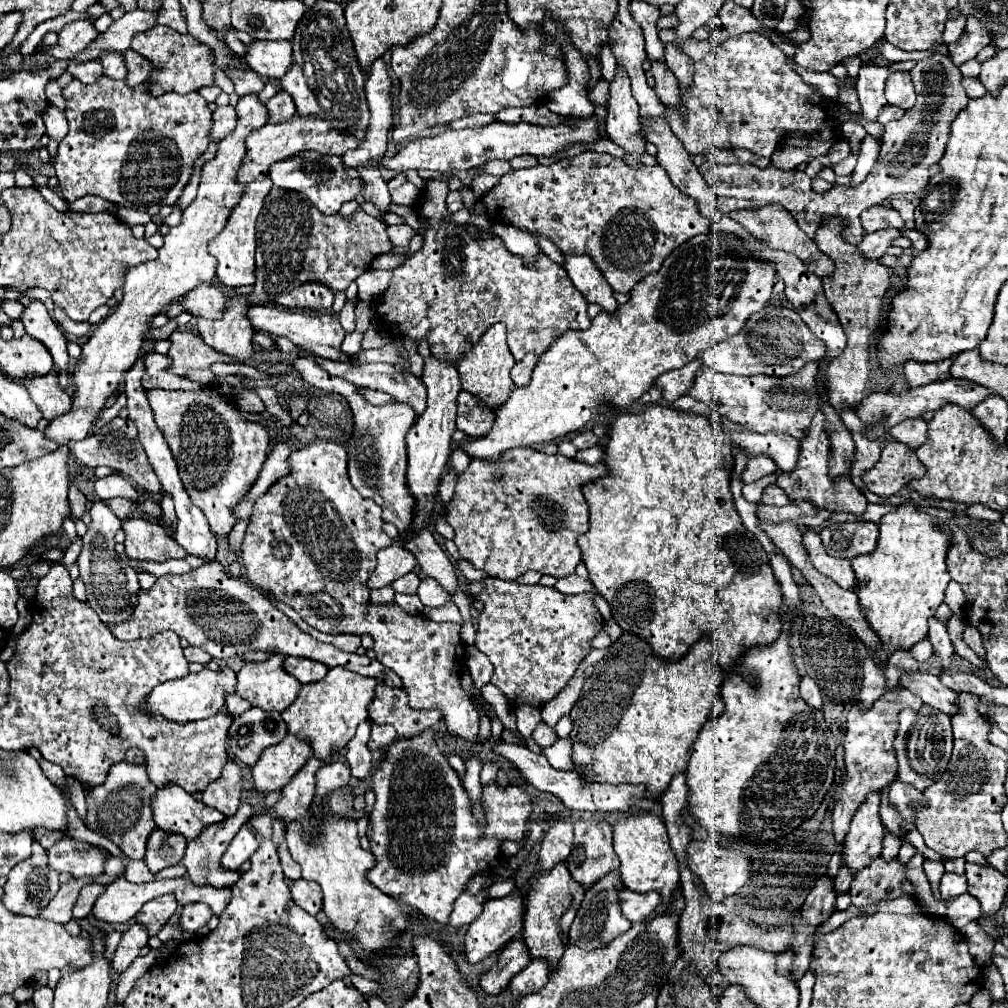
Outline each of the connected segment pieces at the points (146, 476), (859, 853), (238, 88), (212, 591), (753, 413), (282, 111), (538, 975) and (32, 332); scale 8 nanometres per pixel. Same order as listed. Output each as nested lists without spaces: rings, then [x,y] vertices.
[[[113,418],[111,422],[107,422],[99,434],[91,434],[85,440],[79,442],[71,442],[71,450],[75,454],[75,458],[79,462],[83,462],[85,466],[111,466],[117,472],[123,472],[127,476],[131,476],[141,488],[145,488],[147,492],[161,492],[161,484],[157,482],[153,468],[149,466],[149,460],[145,458],[145,450],[143,446],[137,442],[137,426],[133,422],[129,422],[129,418]]]
[[[881,790],[869,792],[867,800],[855,812],[851,820],[851,830],[845,836],[843,864],[849,866],[853,872],[859,872],[869,864],[869,858],[881,854],[885,834],[885,824],[879,816],[881,794]]]
[[[231,66],[231,68],[225,68],[225,74],[229,76],[229,80],[233,80],[235,92],[239,96],[243,96],[243,94],[257,94],[257,92],[263,90],[263,80],[251,68],[233,68]]]
[[[219,560],[207,562],[187,574],[165,574],[149,590],[137,592],[137,606],[125,622],[107,624],[111,634],[119,640],[153,638],[163,630],[171,630],[185,638],[191,646],[199,646],[213,658],[227,660],[231,656],[243,656],[245,652],[281,652],[285,656],[301,656],[323,662],[325,666],[345,666],[361,676],[377,678],[381,684],[401,688],[401,678],[393,670],[381,666],[377,658],[349,654],[335,646],[321,644],[307,632],[277,610],[269,598],[243,580],[229,576]]]
[[[817,362],[805,364],[795,376],[733,376],[713,368],[703,368],[697,376],[689,396],[705,402],[715,414],[739,422],[753,432],[787,432],[795,438],[805,438],[807,428],[817,412],[817,394],[813,394],[813,376],[817,376]]]
[[[285,90],[277,92],[277,94],[267,102],[267,110],[269,110],[269,114],[271,114],[269,120],[275,120],[275,122],[281,122],[281,120],[285,120],[285,118],[291,118],[291,116],[297,112],[293,98],[291,98]]]
[[[533,958],[527,968],[517,972],[511,980],[511,994],[517,998],[517,994],[529,994],[537,988],[541,988],[547,982],[549,976],[549,962],[545,958]]]
[[[31,300],[21,314],[21,322],[25,326],[25,332],[37,340],[41,340],[47,350],[51,352],[53,360],[55,360],[55,368],[61,374],[61,386],[67,390],[69,388],[69,356],[67,356],[67,348],[65,348],[65,334],[63,330],[57,326],[57,322],[49,316],[45,304],[41,300]]]

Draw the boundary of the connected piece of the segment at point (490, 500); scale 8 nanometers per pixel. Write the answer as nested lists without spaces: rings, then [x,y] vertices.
[[[511,448],[507,450],[505,454],[501,454],[499,462],[497,460],[471,460],[471,464],[467,466],[467,470],[459,476],[459,482],[457,482],[457,492],[453,494],[451,502],[447,504],[447,518],[449,518],[449,524],[453,526],[455,530],[455,538],[453,542],[457,544],[459,548],[459,554],[461,558],[469,560],[475,568],[479,570],[485,570],[489,576],[499,576],[499,578],[505,578],[505,580],[515,580],[519,578],[521,574],[525,574],[527,570],[537,570],[541,574],[551,574],[555,578],[561,578],[561,576],[567,576],[567,574],[573,574],[575,572],[575,566],[581,562],[581,550],[577,546],[577,538],[581,534],[587,532],[589,528],[589,510],[587,510],[587,502],[581,494],[581,486],[589,480],[595,480],[599,476],[605,474],[605,464],[597,464],[597,466],[589,466],[589,464],[583,464],[583,462],[577,462],[573,458],[565,458],[561,454],[553,454],[553,456],[547,456],[539,450],[533,450],[533,448]]]

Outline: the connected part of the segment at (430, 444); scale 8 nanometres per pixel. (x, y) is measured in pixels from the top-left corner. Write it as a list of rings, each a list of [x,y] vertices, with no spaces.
[[[435,354],[425,358],[423,376],[421,380],[427,386],[429,400],[425,412],[417,418],[417,422],[411,426],[407,434],[407,484],[411,494],[415,494],[419,506],[417,506],[417,520],[415,530],[419,530],[423,524],[429,522],[431,510],[433,510],[433,496],[437,494],[437,486],[441,482],[441,476],[447,470],[447,460],[451,454],[451,434],[455,432],[455,414],[457,414],[457,394],[461,392],[461,378],[457,372],[457,366],[451,362],[439,360]]]

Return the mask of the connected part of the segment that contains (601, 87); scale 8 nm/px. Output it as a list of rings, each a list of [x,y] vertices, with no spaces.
[[[599,80],[599,82],[595,84],[595,88],[589,90],[589,98],[591,98],[591,102],[605,106],[605,102],[607,102],[607,98],[609,98],[609,82],[607,82],[607,80]]]

